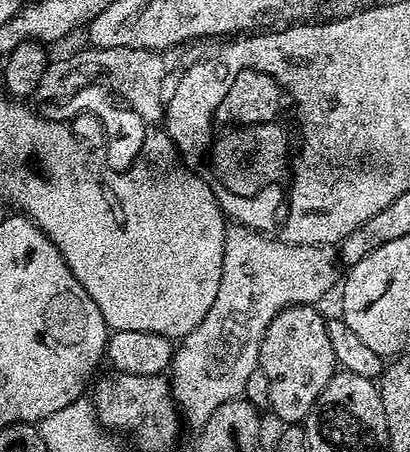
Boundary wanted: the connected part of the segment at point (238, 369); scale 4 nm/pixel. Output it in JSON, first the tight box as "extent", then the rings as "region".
{"extent":[171,223,341,431],"region":[[[233,223],[230,224],[225,231],[224,237],[224,251],[223,251],[223,265],[220,268],[220,281],[219,281],[219,288],[217,294],[215,294],[215,299],[213,303],[211,303],[211,311],[207,311],[207,315],[203,315],[203,323],[199,323],[199,327],[195,327],[195,331],[191,331],[186,337],[180,338],[179,344],[176,346],[175,352],[173,354],[173,364],[171,366],[171,374],[173,373],[173,377],[171,376],[171,392],[173,395],[174,402],[183,410],[183,417],[184,420],[187,422],[189,420],[189,425],[193,428],[193,431],[199,431],[202,427],[207,423],[207,419],[211,419],[211,415],[215,415],[215,411],[219,411],[219,407],[223,407],[223,403],[227,403],[228,401],[236,401],[238,398],[244,394],[244,387],[247,384],[247,379],[250,377],[251,371],[254,371],[256,367],[259,366],[259,351],[261,350],[261,340],[263,339],[263,335],[265,334],[265,329],[271,323],[271,319],[275,319],[275,315],[279,315],[279,311],[283,311],[286,307],[291,305],[317,305],[320,304],[319,302],[321,299],[325,298],[327,293],[334,287],[334,289],[338,286],[341,273],[339,270],[339,265],[337,262],[337,255],[336,252],[330,246],[322,246],[322,245],[291,245],[287,241],[278,238],[271,239],[269,237],[265,237],[266,234],[259,232],[254,228],[249,228],[243,224]]]}

